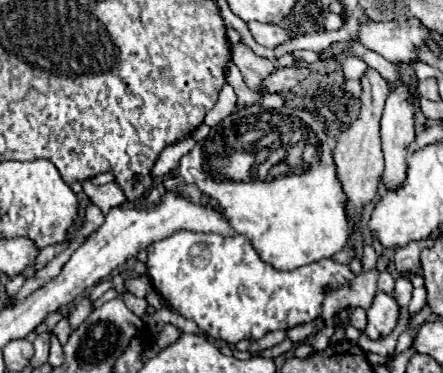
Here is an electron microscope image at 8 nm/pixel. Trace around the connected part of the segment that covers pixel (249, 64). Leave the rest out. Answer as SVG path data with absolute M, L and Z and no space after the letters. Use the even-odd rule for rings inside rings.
M244 43L232 47L232 61L238 61L238 69L244 77L244 83L252 91L260 91L262 79L272 73L272 61L254 55Z

